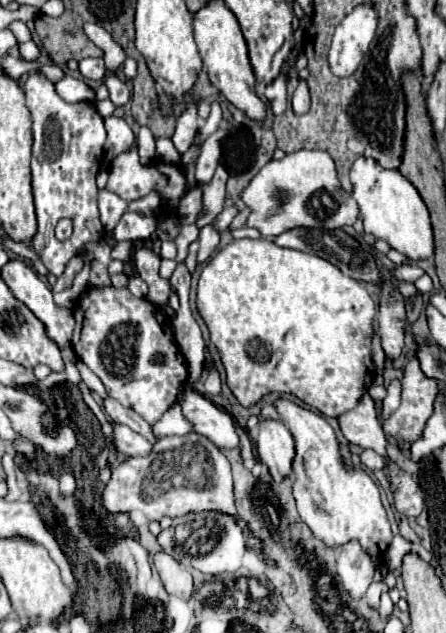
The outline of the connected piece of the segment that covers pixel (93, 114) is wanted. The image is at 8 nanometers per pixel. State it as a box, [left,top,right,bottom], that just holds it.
[25,72,107,276]

